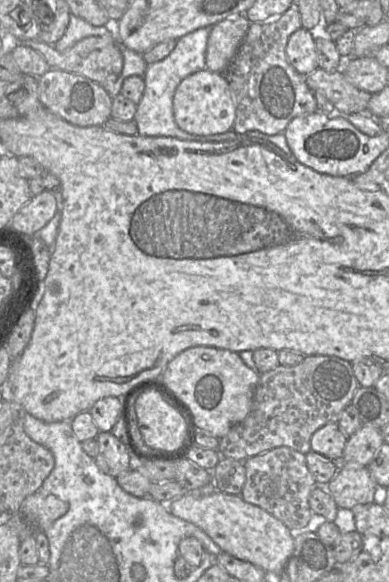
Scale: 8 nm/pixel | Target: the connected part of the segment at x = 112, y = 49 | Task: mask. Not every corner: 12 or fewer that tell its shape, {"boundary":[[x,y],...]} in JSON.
{"boundary":[[111,35],[86,37],[63,52],[36,40],[50,68],[113,84],[123,69]]}

